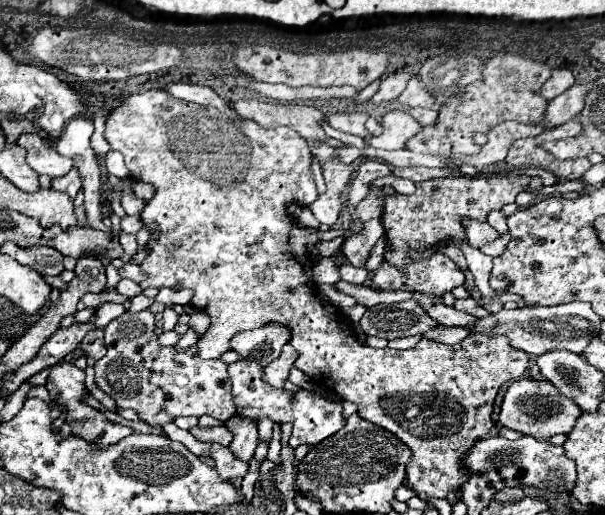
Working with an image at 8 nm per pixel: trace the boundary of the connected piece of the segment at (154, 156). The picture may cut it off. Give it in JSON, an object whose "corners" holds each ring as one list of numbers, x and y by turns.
{"corners":[[147,90,147,92,131,94,119,108,115,108,107,116,107,128,105,128,103,136,109,142,111,150,117,150,117,152,123,154,125,164,127,164,127,168,131,172,131,178,137,180,137,182,153,184,153,188,155,188,155,196,145,204,141,220,143,220,143,224,147,224,149,230,159,228,159,236,151,236,151,240,147,244,149,254,143,260,141,268,149,276,147,276,147,280,141,282,141,286,143,288,151,288,151,286,163,288,163,286,179,284,181,288,193,288,195,290,195,296,191,300,193,306,197,306,199,310,205,310,211,316,211,326,205,332,205,346,199,346,199,356,203,360,219,360,221,354,231,350,229,342,231,342,231,338,235,334,255,330,269,324,269,322,279,322,279,324,287,326,291,332,289,344,295,346,299,354,297,362,295,362,295,368,303,370,311,380,315,380,317,384,323,384,323,388,327,388,327,390,333,390,343,400,349,400,349,402,357,404,361,418,365,418,365,420,393,432,401,442,407,444,407,448,413,454,411,456,413,460,409,460,409,464,405,466,407,468,407,482,417,492,423,492,423,494,429,494,429,496,435,496,435,498,445,498,449,492,455,492,459,496,461,482,465,480,465,470,461,470,461,454,465,454,465,450,469,446,473,446,473,442,481,440,483,436,487,436,491,432,491,428,493,428,491,412,493,412,493,400,497,396,497,390,499,390,501,384,505,384,505,382,509,382,513,378,521,378,525,374,527,364,529,364,529,356,521,354,517,350,509,350,509,342,505,342,505,338,501,338,501,336,485,336,485,334,469,334,461,344,453,344,453,346,439,344,439,342,433,342,433,340,427,340,427,338,421,338,417,342,417,346,409,348,409,350,361,346,355,340,355,334,351,332,351,328,347,326,345,314,337,312,339,308,335,308,327,300,319,298,317,296,317,286,311,280,313,278,313,262,311,262,309,256,311,256,311,248,317,242,321,242,321,238,317,236,317,232,313,228,303,228,297,222,293,222,295,218,291,218,289,212,287,212,287,208,291,204,297,202,299,206,307,206,307,204,313,204,315,198,319,196,317,188,315,188,315,178,313,178,313,172,311,172,311,154,309,154,309,148,307,148,307,142,295,130,289,130,289,128,283,128,283,126,279,126,279,128,263,128,253,120,241,120,241,118,233,120,233,118,225,116,223,112,219,112,217,108,207,108,207,106,201,106,201,104,191,104,191,102,185,102,185,100,177,100,165,90]]}

